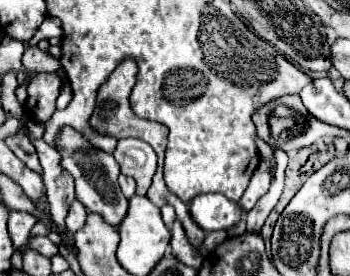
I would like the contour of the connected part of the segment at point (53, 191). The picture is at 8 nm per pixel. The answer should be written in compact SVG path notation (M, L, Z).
M35 139L31 143L35 145L43 167L43 183L49 201L49 213L59 227L65 227L69 205L75 199L75 183L71 175L61 167L59 153L51 145L43 143L43 139Z

